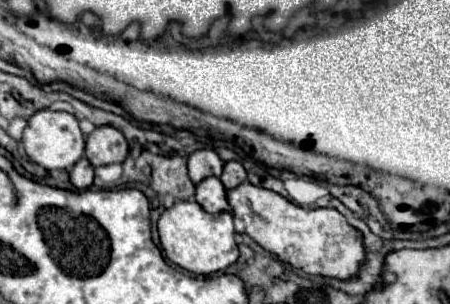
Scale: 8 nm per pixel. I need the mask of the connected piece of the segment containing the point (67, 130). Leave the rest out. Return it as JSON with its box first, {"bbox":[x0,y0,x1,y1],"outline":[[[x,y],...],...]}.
{"bbox":[22,110,84,170],"outline":[[[40,110],[28,118],[28,126],[22,136],[24,150],[28,158],[46,170],[66,170],[72,168],[84,154],[84,134],[78,128],[78,120],[68,112]]]}

